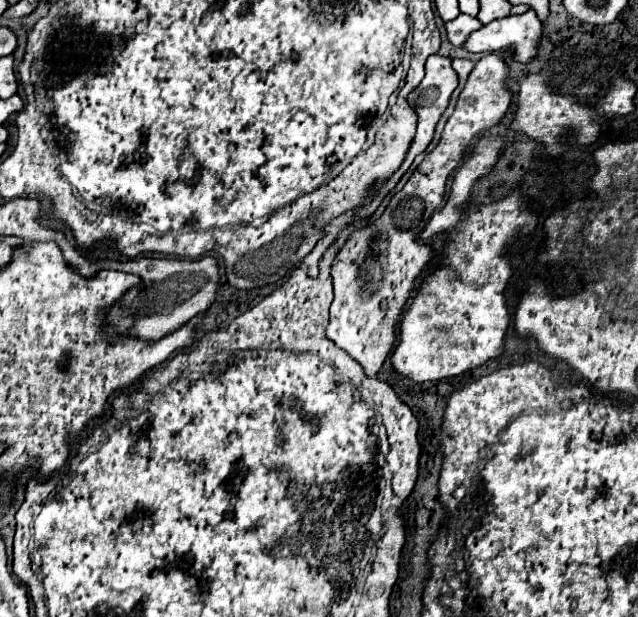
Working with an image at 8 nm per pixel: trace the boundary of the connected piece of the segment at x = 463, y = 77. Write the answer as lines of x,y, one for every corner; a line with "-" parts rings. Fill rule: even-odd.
454,58
452,66
458,70
458,76
460,76
460,84
458,86
464,88
464,84
468,80
468,72
472,72
472,68
474,68
474,62
468,60
468,58

